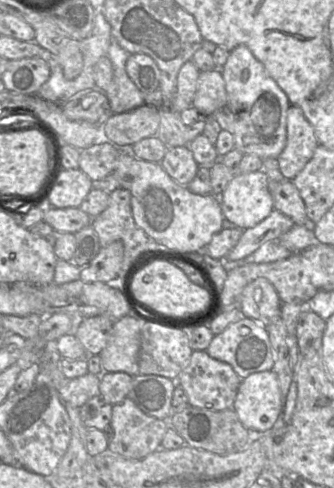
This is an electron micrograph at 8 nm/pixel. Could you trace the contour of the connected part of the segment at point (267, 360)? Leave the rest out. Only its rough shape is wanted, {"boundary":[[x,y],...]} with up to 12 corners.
{"boundary":[[248,317],[215,335],[205,351],[241,379],[272,370],[267,328]]}

